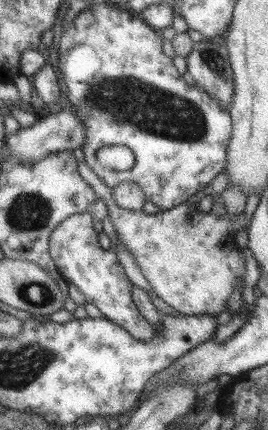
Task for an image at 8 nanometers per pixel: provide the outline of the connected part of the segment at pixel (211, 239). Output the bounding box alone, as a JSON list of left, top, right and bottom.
[78,162,248,316]

